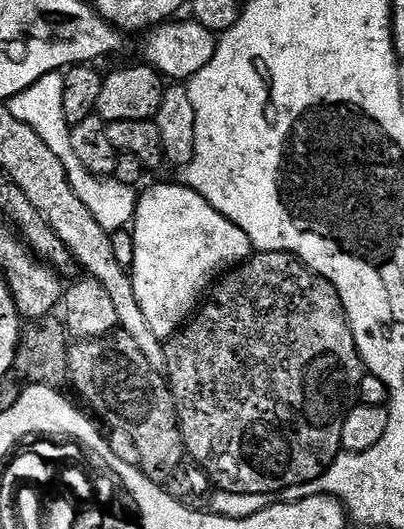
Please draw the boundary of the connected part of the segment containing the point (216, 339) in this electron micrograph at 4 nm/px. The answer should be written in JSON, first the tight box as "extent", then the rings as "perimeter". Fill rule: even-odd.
{"extent":[165,250,364,494],"perimeter":[[[267,250],[255,253],[245,262],[223,273],[208,297],[197,307],[196,313],[171,338],[165,339],[165,377],[174,393],[174,406],[178,409],[178,427],[187,455],[201,466],[210,476],[210,481],[218,490],[237,494],[277,494],[293,486],[303,486],[316,480],[338,458],[342,450],[342,429],[350,409],[358,402],[358,389],[364,373],[362,357],[356,348],[346,309],[336,292],[336,288],[326,278],[311,273],[293,254],[283,254],[281,250]]]}

